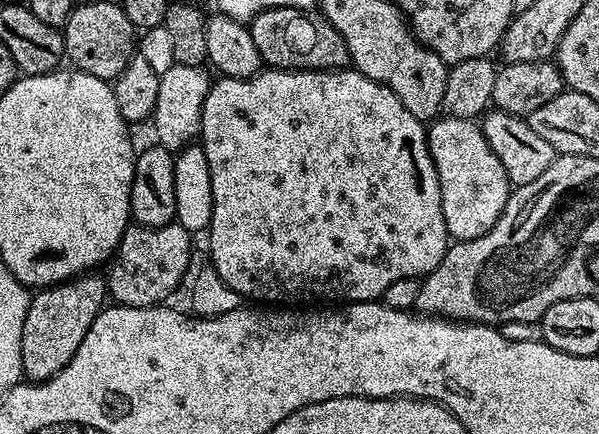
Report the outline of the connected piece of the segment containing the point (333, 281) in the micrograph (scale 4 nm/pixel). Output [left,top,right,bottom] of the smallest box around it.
[199,68,451,304]

